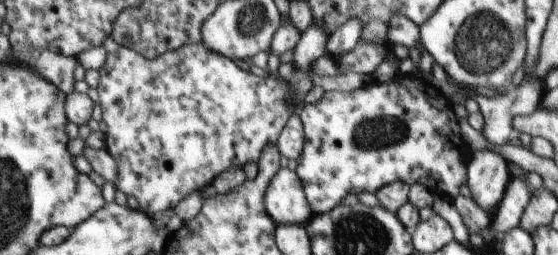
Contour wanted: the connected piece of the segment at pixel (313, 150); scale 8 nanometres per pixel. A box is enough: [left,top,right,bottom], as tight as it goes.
[297,73,470,215]

